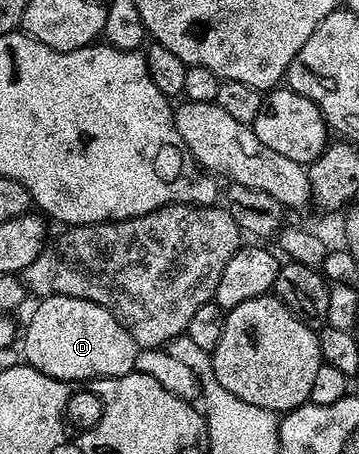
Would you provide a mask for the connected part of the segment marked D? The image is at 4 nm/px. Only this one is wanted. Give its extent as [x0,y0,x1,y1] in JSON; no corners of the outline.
[22,294,138,380]

